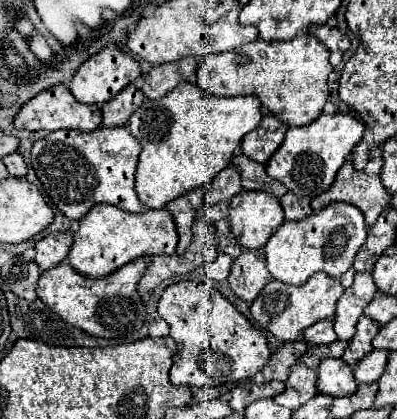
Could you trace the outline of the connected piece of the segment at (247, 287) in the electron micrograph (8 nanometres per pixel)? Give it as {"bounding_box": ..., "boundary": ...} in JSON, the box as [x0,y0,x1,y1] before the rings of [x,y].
{"bounding_box":[229,251,271,303],"boundary":[[[243,251],[231,265],[229,287],[241,299],[251,303],[261,289],[271,281],[265,267],[263,251]]]}

